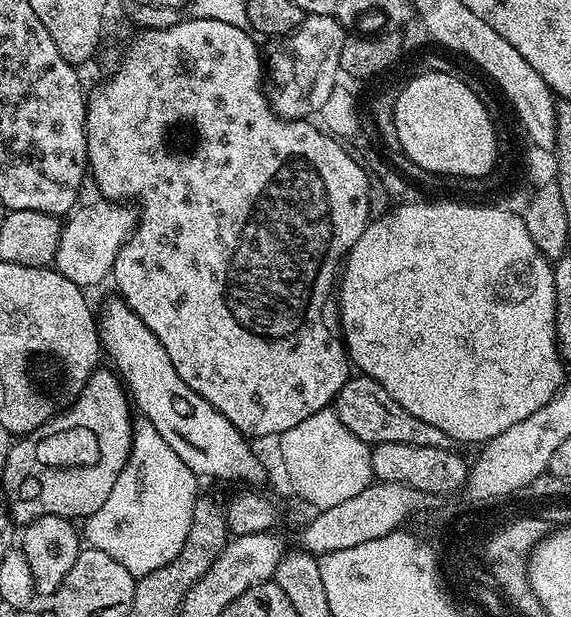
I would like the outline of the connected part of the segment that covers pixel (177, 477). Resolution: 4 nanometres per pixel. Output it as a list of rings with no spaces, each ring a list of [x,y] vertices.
[[[146,417],[134,422],[134,443],[108,500],[84,522],[84,538],[93,549],[108,552],[112,560],[124,564],[137,580],[156,568],[164,568],[184,548],[192,524],[192,512],[200,496],[198,475],[168,448],[164,436]]]

